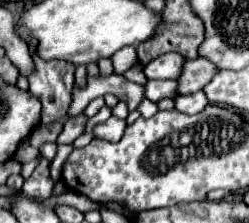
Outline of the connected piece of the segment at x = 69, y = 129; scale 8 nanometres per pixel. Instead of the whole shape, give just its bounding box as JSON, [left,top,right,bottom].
[57,114,87,144]

